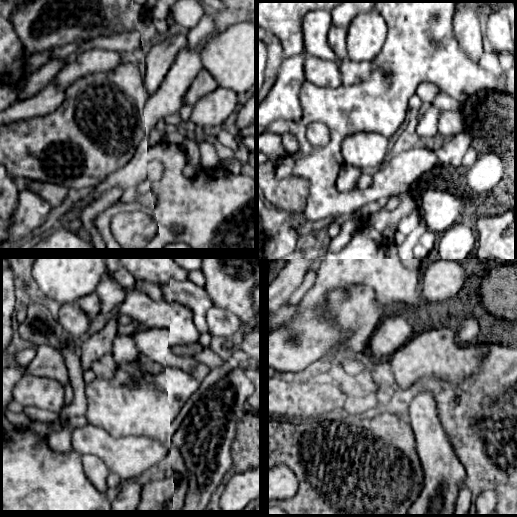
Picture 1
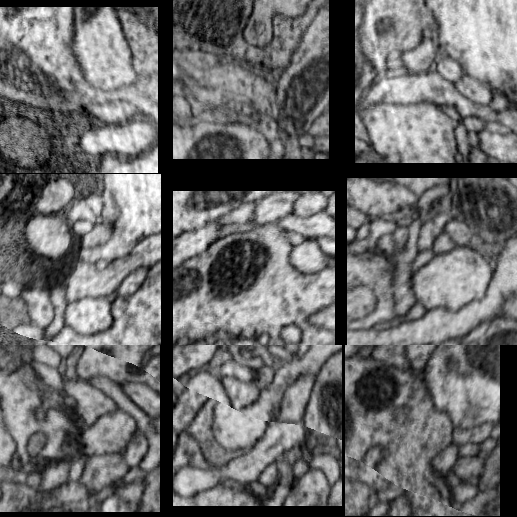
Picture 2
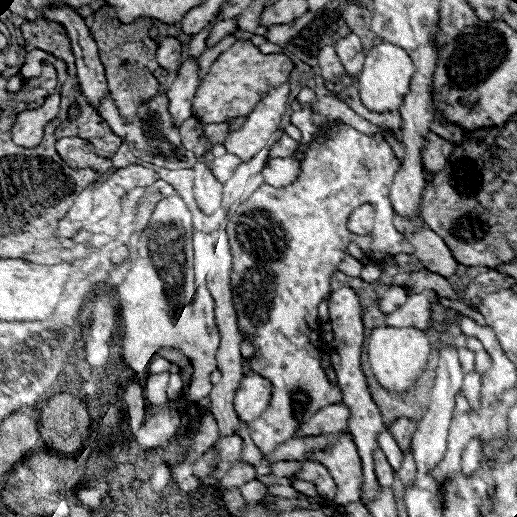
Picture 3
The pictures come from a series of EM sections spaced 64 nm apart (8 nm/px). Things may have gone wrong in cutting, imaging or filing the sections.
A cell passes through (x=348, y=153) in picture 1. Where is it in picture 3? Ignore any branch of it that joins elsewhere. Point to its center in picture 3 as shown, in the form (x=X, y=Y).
(x=250, y=399)

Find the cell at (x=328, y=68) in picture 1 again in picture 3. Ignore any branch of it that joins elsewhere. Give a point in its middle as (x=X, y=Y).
(x=323, y=422)

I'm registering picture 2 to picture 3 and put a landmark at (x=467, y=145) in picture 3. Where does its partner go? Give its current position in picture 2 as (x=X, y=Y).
(x=404, y=381)

